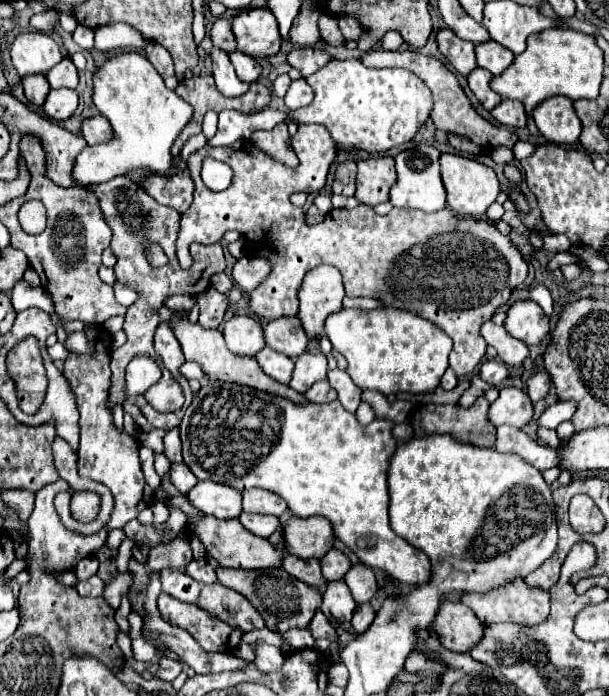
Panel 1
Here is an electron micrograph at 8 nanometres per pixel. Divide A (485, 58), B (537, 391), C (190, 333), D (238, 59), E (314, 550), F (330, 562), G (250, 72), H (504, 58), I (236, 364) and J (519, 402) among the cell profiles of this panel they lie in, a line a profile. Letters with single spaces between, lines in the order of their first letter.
A H
B
C I
D G
E
F
J

